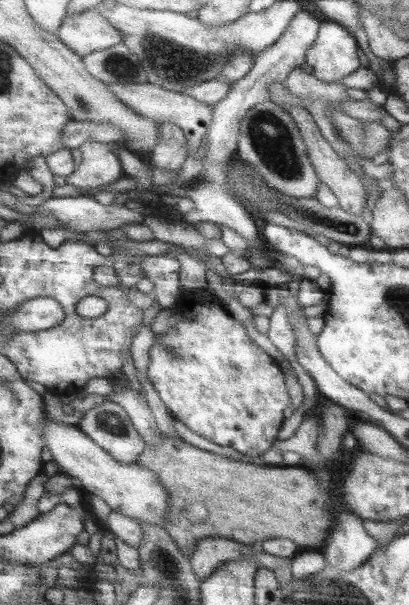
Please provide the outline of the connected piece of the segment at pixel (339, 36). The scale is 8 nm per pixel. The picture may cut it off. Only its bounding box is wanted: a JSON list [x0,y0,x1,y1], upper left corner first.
[306,20,361,83]

